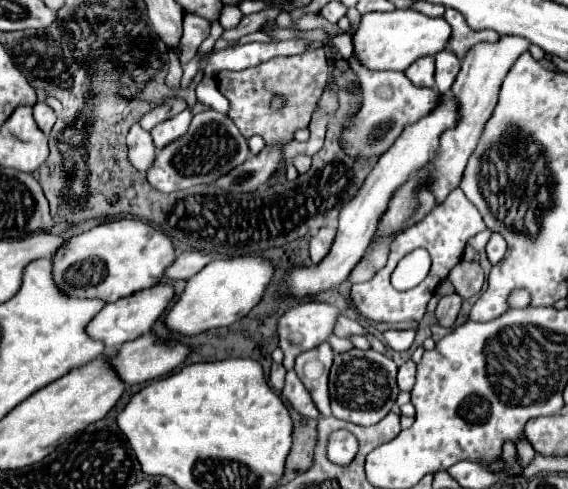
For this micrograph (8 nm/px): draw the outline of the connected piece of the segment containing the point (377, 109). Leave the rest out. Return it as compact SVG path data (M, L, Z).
M355 56L351 58L351 68L357 74L361 86L363 86L363 106L357 114L357 118L351 124L351 130L343 134L343 148L351 156L373 156L383 154L403 132L403 128L411 122L417 122L419 118L425 118L429 110L435 110L439 106L441 94L433 88L417 88L411 82L407 82L403 72L373 72L363 68Z

